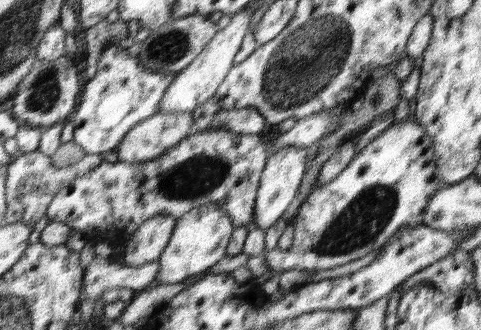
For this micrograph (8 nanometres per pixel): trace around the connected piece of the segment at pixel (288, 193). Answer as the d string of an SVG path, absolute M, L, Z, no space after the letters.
M297 146L283 148L266 158L266 167L260 176L260 185L255 201L254 224L256 227L259 229L269 228L287 210L297 194L299 184L301 184L301 178L305 172L305 160L307 160L305 148Z

